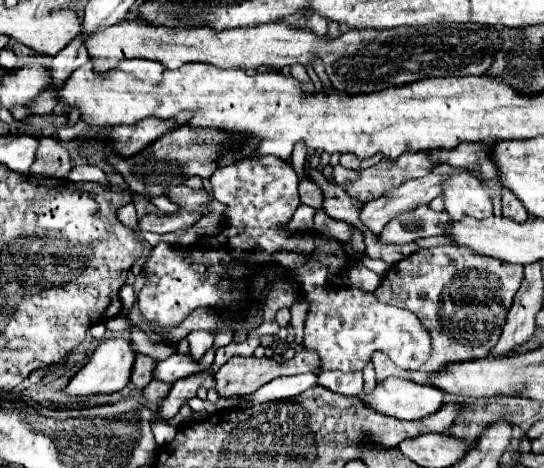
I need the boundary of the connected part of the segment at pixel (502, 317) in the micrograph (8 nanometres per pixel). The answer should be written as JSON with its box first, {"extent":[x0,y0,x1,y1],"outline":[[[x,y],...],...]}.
{"extent":[372,245,522,383],"outline":[[[456,245],[418,249],[412,257],[398,261],[398,265],[392,265],[382,277],[374,297],[382,303],[414,311],[430,331],[434,351],[428,369],[416,373],[398,369],[386,353],[378,351],[372,357],[376,377],[386,379],[396,375],[416,383],[426,383],[434,373],[438,373],[438,369],[442,369],[442,365],[450,365],[450,361],[474,361],[488,357],[492,347],[498,343],[520,281],[522,265],[510,265]]]}

